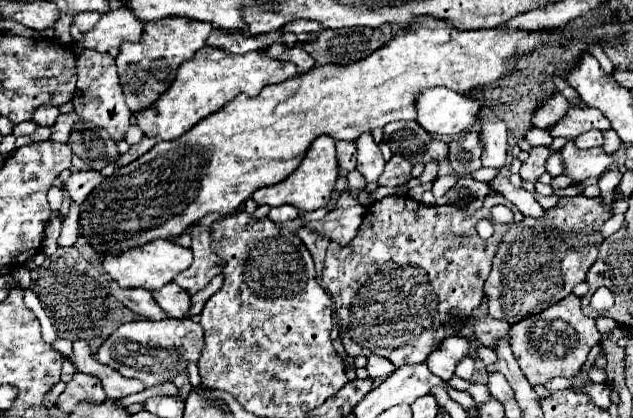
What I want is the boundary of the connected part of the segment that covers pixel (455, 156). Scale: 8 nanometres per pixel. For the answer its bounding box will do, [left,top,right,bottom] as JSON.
[448,133,482,177]

